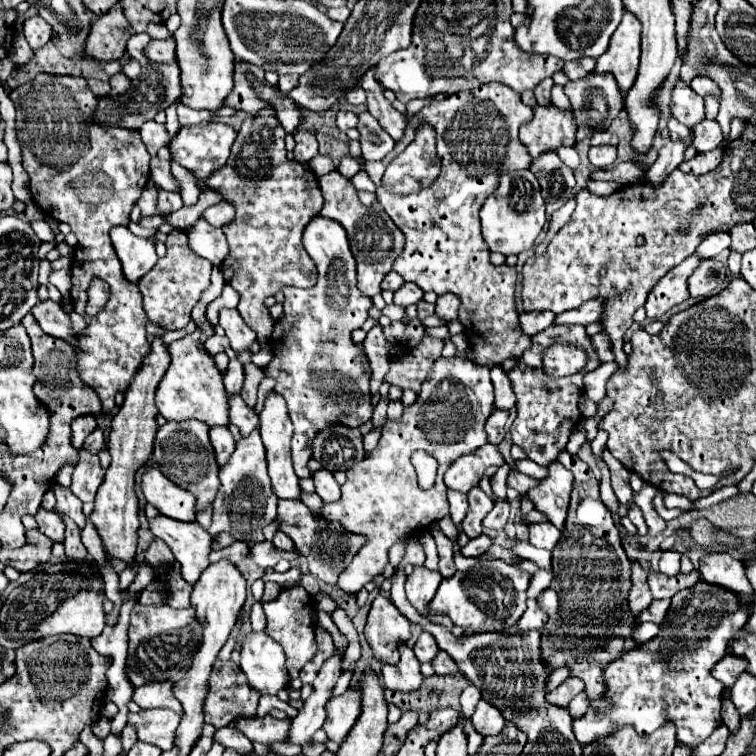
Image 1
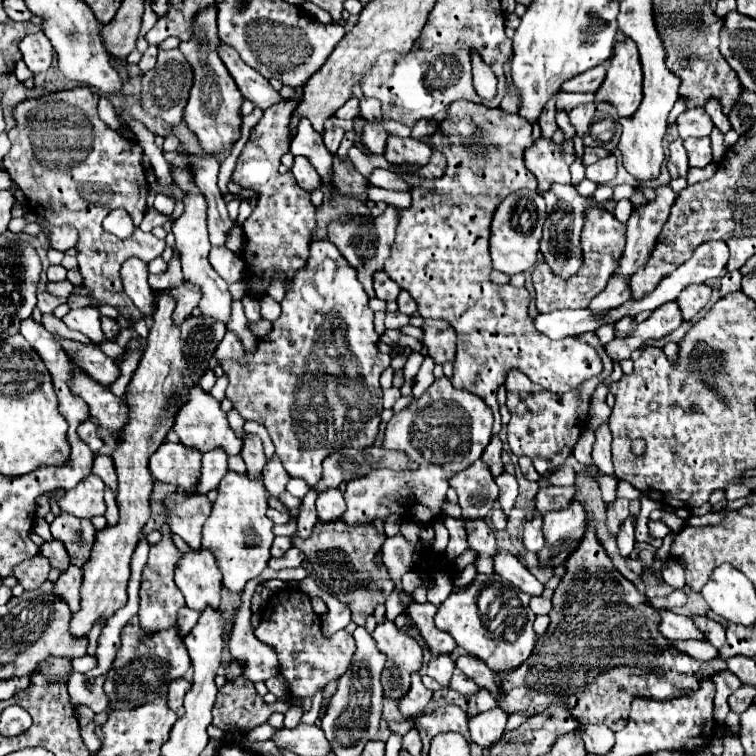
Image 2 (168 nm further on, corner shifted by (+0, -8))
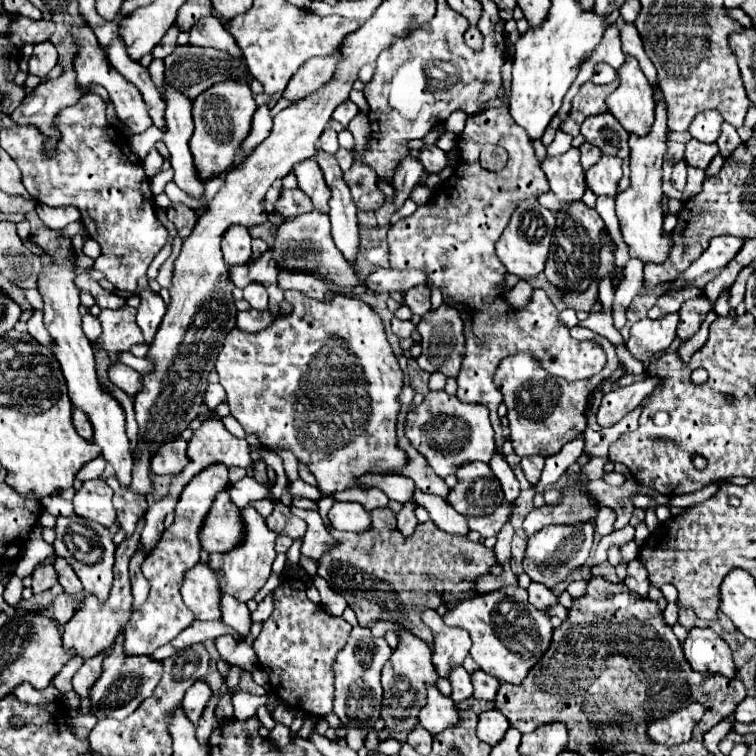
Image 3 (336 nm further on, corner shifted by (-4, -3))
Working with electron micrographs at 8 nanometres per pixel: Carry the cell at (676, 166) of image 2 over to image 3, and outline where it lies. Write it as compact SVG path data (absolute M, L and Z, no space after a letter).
M677 161L673 165L673 175L671 175L671 185L675 189L683 189L685 187L685 177L687 177L687 163L685 161Z

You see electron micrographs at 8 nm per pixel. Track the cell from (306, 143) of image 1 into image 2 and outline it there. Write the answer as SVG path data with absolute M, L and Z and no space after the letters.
M295 156L291 172L295 174L297 184L307 192L313 192L315 188L321 186L321 178L317 178L317 170L313 170L313 166L309 166L309 158Z

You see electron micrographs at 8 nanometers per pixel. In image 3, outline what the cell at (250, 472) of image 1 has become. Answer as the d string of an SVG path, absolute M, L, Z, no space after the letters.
M243 507L241 509L241 515L243 515L243 521L245 521L245 543L235 547L233 551L225 553L225 555L217 555L217 553L211 553L211 559L209 559L209 567L213 571L221 571L223 577L219 581L219 587L237 597L239 601L249 601L255 597L255 593L267 583L269 575L271 575L271 565L275 561L275 539L277 539L277 533L273 533L267 525L265 525L265 519L251 507Z

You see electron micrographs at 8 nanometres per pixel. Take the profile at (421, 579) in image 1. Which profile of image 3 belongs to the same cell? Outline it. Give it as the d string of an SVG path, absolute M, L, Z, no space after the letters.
M425 611L423 613L425 625L431 627L435 637L433 647L433 663L437 667L437 673L441 677L449 677L449 669L463 665L465 657L471 649L471 637L459 627L449 627L443 623L437 611Z

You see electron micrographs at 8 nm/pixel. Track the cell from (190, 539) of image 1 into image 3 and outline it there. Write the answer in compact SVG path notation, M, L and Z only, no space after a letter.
M195 565L187 571L181 595L185 605L193 611L195 619L199 621L211 621L221 619L219 611L219 581L217 575L211 571L209 565Z

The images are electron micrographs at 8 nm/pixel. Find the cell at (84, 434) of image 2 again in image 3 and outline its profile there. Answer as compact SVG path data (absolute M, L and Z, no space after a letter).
M73 409L73 427L83 439L93 441L93 427L91 427L89 419L85 417L85 413L81 413L81 409Z

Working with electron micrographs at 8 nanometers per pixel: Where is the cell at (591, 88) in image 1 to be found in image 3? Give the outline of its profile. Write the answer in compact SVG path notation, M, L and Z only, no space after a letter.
M601 113L587 117L581 125L581 133L587 143L601 149L603 155L629 157L629 133L617 125L617 119L611 113Z

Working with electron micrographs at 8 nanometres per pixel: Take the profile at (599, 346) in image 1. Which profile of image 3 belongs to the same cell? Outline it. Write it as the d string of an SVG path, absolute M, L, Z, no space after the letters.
M671 313L661 319L641 319L639 325L631 327L631 339L627 347L639 361L649 361L657 353L663 353L675 339L679 315Z

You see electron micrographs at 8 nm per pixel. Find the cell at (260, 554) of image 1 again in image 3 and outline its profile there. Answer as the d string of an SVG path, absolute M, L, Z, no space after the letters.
M291 505L290 510L297 517L301 517L303 521L309 521L309 529L307 529L307 535L301 545L303 555L319 559L325 551L329 551L335 545L333 535L327 531L321 515L316 510L299 509L294 505Z

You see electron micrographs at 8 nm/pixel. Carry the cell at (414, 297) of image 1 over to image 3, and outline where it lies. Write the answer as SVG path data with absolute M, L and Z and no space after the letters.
M417 285L407 291L405 303L417 315L425 315L431 309L431 289L427 285Z

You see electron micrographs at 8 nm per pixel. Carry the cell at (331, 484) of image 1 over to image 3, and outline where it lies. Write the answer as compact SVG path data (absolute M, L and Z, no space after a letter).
M333 503L329 511L329 521L333 529L363 533L369 531L371 517L369 511L365 511L359 503Z

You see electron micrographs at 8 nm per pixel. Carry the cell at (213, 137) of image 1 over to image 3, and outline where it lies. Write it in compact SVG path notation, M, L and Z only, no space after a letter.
M231 227L223 235L223 255L229 267L247 265L251 259L251 235L245 227Z

